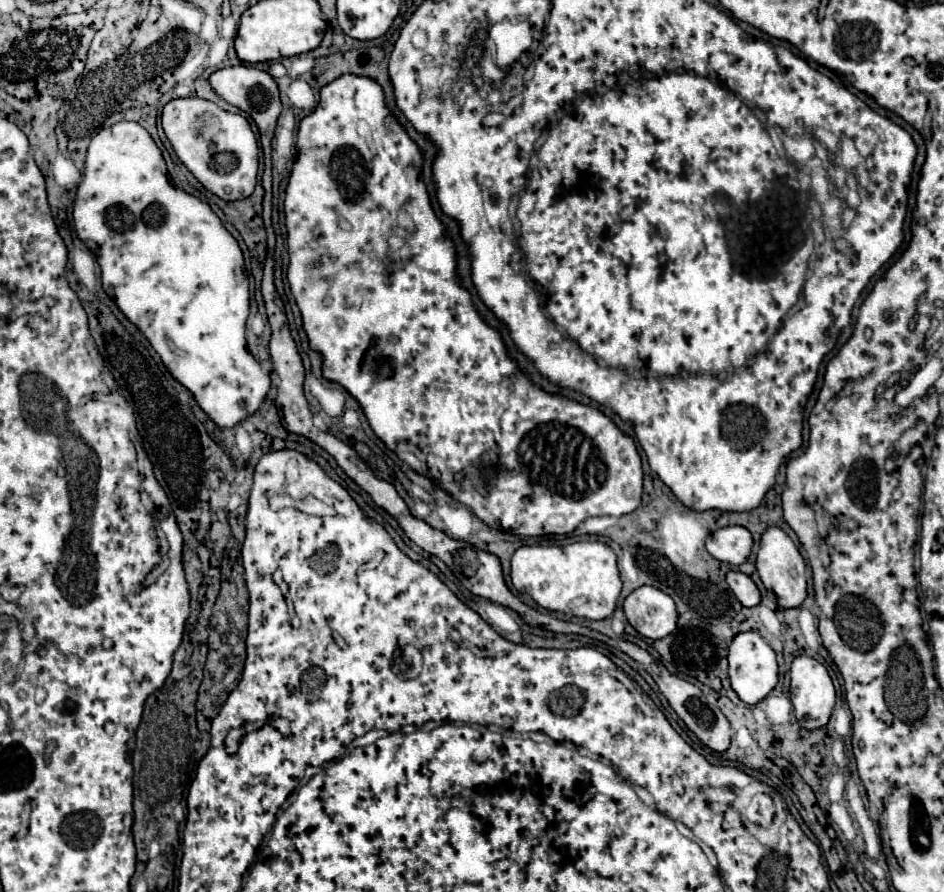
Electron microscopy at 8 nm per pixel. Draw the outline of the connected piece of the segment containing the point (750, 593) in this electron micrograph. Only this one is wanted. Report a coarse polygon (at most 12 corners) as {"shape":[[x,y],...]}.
{"shape":[[739,571],[727,573],[727,585],[743,607],[761,601],[757,585]]}

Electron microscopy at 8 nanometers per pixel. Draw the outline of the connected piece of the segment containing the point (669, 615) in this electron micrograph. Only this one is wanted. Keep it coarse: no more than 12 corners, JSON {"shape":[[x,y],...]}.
{"shape":[[649,585],[627,595],[629,625],[649,639],[677,627],[675,601]]}

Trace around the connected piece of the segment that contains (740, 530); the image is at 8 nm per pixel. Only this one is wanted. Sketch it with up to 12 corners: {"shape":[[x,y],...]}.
{"shape":[[745,527],[709,535],[707,551],[729,565],[745,563],[753,537]]}

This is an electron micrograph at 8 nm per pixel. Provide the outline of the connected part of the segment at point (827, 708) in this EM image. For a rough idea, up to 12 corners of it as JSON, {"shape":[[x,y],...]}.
{"shape":[[813,657],[791,663],[791,703],[803,729],[827,725],[835,687]]}

